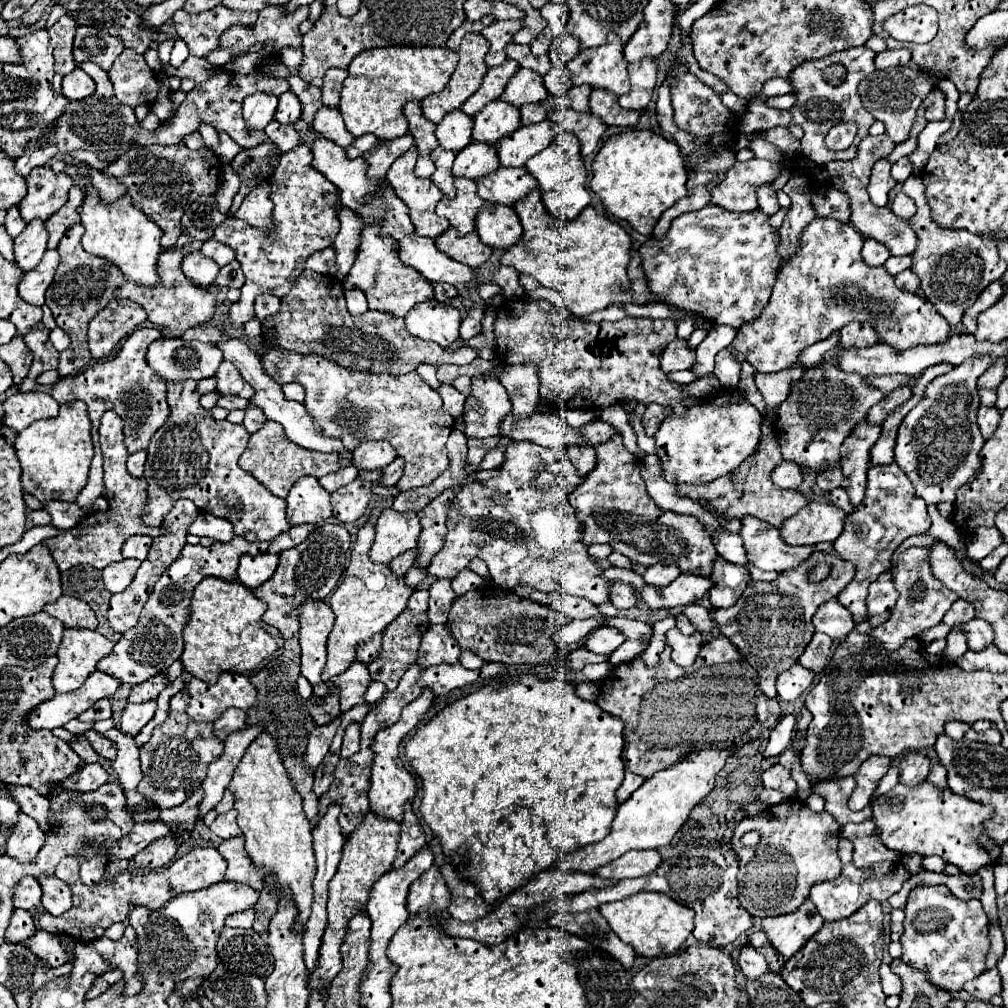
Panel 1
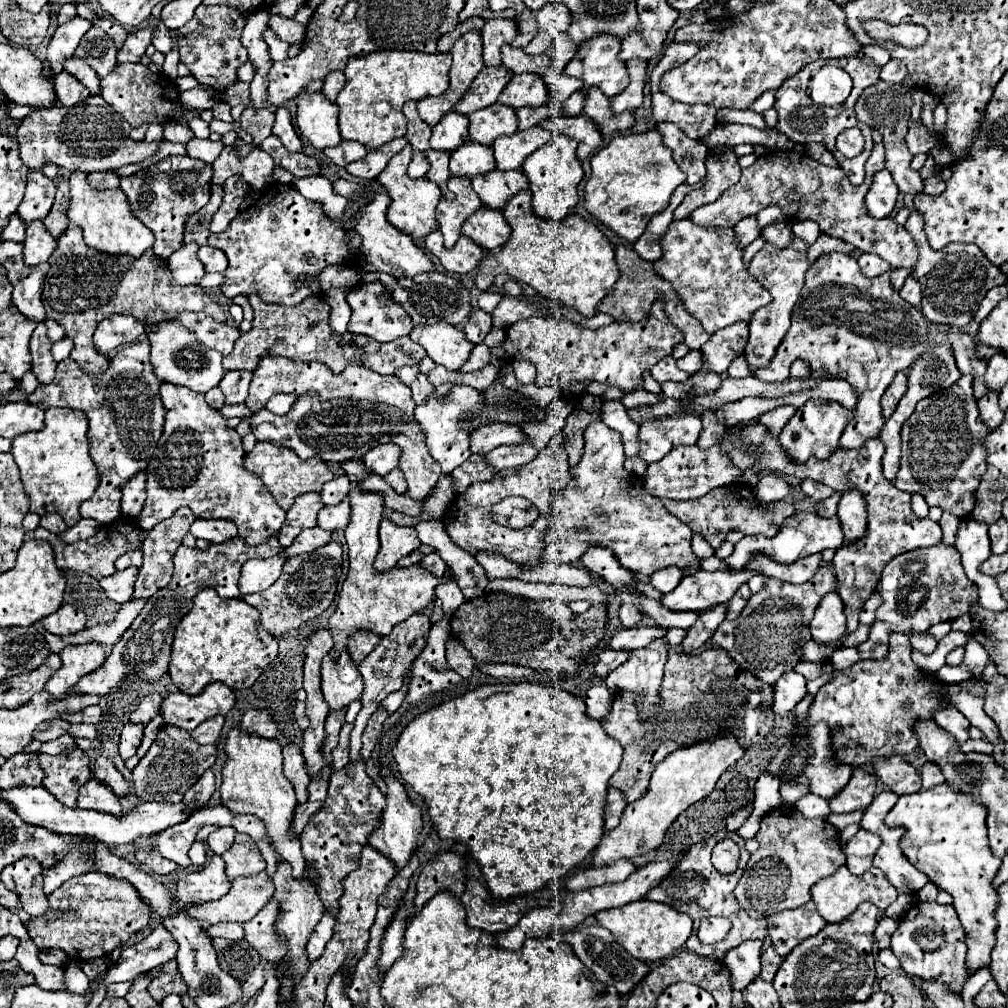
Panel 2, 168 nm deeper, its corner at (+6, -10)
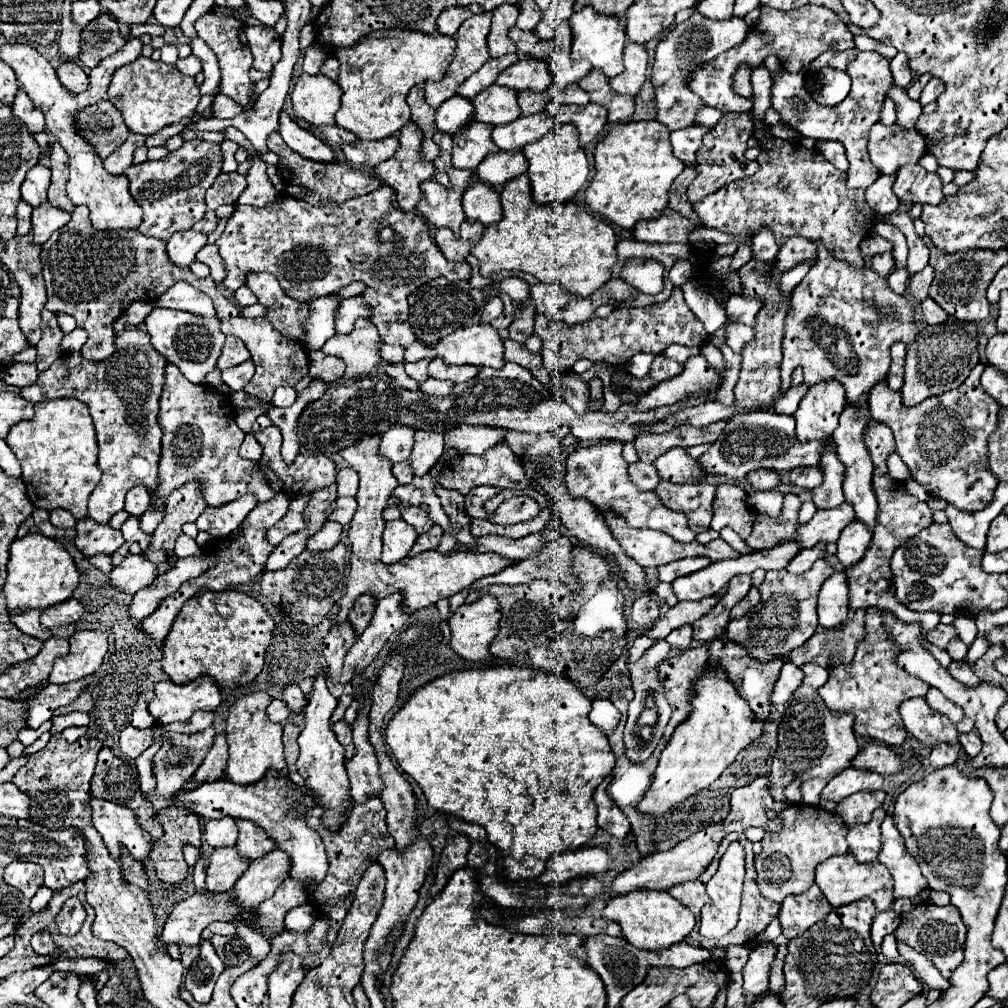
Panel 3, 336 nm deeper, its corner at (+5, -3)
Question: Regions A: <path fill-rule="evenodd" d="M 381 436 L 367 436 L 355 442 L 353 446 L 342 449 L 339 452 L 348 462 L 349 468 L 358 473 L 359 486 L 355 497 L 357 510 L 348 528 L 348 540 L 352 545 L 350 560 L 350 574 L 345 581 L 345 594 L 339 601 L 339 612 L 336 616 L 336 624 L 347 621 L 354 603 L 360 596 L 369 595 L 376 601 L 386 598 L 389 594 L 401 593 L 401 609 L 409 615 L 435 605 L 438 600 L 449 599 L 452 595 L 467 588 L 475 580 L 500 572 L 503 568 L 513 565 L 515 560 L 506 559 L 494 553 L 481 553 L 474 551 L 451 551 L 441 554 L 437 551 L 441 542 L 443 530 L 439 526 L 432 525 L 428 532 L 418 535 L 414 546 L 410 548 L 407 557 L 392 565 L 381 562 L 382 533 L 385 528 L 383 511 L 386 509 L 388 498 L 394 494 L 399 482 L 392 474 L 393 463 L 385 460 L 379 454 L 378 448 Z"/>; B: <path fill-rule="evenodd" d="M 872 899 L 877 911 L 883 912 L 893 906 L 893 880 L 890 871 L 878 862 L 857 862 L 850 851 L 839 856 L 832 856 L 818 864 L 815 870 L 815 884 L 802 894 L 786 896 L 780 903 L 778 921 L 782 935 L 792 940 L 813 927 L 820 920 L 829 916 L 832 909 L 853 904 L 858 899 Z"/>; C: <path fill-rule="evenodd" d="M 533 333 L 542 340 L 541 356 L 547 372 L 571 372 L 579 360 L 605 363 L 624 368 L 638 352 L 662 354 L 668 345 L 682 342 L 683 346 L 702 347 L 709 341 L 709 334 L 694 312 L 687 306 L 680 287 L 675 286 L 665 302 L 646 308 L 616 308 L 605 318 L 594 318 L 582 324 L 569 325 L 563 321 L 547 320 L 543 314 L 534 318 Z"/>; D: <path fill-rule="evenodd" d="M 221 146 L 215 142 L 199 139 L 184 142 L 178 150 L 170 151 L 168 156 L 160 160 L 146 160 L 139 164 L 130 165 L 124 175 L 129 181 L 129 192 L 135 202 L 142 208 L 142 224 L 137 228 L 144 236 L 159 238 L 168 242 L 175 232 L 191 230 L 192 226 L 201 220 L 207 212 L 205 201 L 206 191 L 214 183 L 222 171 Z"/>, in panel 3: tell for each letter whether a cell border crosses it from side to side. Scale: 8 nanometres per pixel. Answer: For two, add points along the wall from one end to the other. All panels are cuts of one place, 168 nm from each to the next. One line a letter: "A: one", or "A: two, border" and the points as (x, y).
A: two, border (436, 549), (426, 549), (407, 557)
B: two, border (815, 883), (823, 896), (832, 908)
C: one
D: one

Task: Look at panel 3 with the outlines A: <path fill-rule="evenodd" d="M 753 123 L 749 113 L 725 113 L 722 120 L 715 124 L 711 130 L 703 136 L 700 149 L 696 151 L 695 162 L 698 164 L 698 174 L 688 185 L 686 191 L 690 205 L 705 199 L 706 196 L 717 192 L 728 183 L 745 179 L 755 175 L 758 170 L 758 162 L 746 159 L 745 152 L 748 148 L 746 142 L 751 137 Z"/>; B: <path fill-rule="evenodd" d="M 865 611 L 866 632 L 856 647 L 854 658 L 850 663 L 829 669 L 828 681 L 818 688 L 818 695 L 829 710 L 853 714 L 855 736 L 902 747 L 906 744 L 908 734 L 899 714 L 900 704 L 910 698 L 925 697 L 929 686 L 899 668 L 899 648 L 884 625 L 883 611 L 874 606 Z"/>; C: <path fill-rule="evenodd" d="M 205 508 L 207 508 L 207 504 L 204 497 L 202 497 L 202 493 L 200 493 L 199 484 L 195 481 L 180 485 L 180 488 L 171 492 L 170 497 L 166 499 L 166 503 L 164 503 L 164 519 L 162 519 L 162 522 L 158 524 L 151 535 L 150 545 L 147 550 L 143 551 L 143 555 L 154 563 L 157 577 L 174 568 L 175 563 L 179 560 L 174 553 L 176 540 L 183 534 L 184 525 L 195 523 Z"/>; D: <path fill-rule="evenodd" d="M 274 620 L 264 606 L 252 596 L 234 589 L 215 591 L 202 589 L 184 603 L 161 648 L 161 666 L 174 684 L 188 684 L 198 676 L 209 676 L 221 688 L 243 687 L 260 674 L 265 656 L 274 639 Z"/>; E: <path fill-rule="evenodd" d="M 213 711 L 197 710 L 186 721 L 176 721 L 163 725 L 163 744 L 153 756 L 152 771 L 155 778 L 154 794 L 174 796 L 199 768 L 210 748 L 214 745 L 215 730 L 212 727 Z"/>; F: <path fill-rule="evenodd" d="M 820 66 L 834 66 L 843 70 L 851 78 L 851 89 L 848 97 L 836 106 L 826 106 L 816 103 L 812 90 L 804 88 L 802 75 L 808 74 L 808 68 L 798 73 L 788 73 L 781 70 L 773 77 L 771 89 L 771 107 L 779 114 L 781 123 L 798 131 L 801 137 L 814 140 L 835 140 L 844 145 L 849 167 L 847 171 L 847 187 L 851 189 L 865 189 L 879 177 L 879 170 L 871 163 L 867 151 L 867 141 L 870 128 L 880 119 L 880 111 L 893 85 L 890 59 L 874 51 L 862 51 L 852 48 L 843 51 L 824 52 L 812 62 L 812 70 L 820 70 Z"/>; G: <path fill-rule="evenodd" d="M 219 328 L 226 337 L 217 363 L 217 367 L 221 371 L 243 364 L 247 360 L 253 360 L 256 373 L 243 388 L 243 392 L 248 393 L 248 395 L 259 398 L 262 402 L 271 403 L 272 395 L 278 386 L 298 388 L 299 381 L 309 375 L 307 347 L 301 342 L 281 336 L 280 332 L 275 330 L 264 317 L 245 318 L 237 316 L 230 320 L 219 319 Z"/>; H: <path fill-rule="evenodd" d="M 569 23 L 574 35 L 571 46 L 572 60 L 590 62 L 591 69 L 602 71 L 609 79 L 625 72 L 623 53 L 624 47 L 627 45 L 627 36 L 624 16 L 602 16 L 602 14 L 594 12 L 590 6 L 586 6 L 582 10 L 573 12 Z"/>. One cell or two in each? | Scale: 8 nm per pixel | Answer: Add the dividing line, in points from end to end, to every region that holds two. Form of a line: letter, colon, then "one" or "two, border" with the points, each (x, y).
A: one
B: one
C: one
D: one
E: two, border (210, 728), (207, 727), (193, 733), (164, 730)
F: one
G: two, border (226, 338), (232, 336), (239, 339), (247, 348), (251, 358)
H: one

